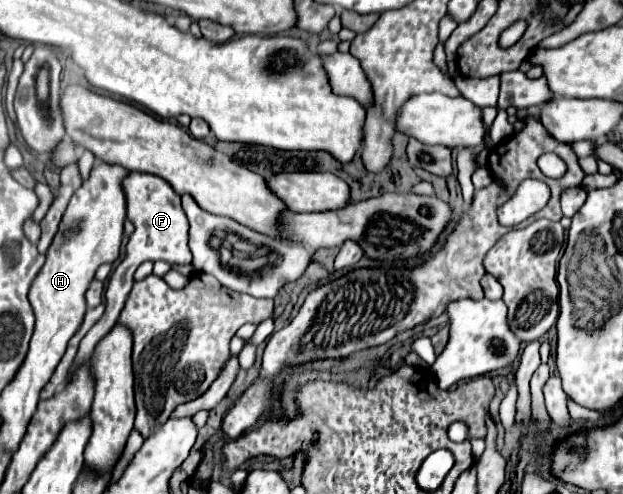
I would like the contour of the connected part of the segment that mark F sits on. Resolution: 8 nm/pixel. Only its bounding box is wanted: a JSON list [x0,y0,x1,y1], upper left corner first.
[67,173,191,379]

